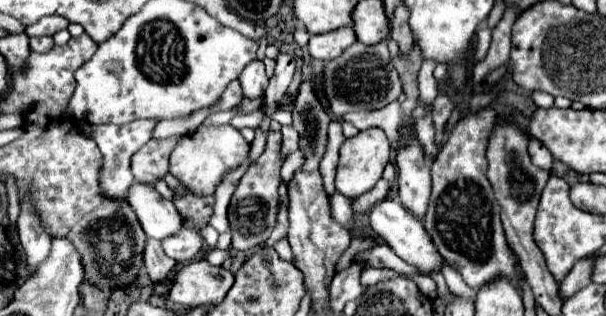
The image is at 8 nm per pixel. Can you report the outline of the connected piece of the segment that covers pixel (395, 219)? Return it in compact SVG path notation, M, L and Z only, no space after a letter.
M383 200L383 202L375 204L373 210L369 212L369 220L371 220L371 226L373 226L375 234L377 234L385 244L389 244L389 246L395 250L395 254L397 254L399 258L403 258L405 262L417 266L419 274L429 276L431 272L441 272L445 260L441 258L441 254L437 252L437 248L435 248L433 242L429 240L429 234L425 232L423 224L421 224L417 218L413 218L413 216L409 214L409 210L405 210L397 200Z

